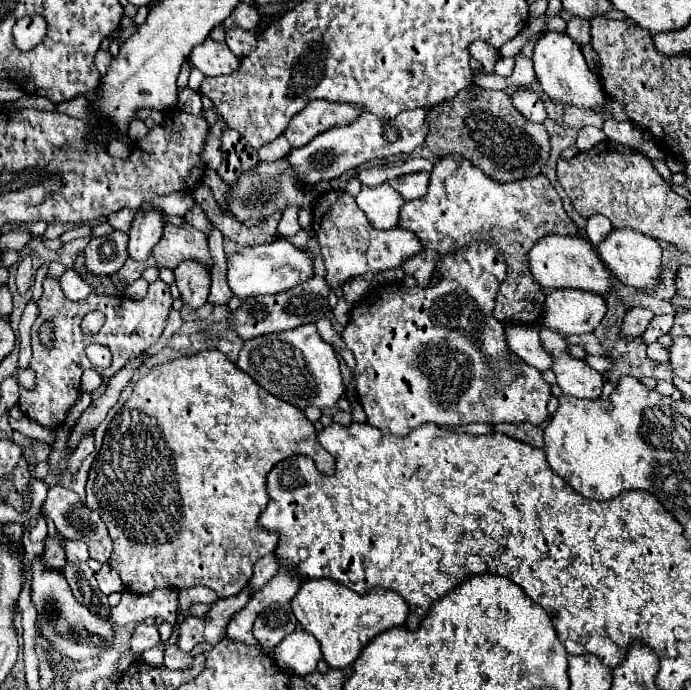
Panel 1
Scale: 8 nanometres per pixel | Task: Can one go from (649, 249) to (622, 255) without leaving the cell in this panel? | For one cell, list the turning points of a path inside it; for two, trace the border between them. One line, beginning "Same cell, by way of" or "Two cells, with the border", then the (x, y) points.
Same cell, by way of (635, 251)

